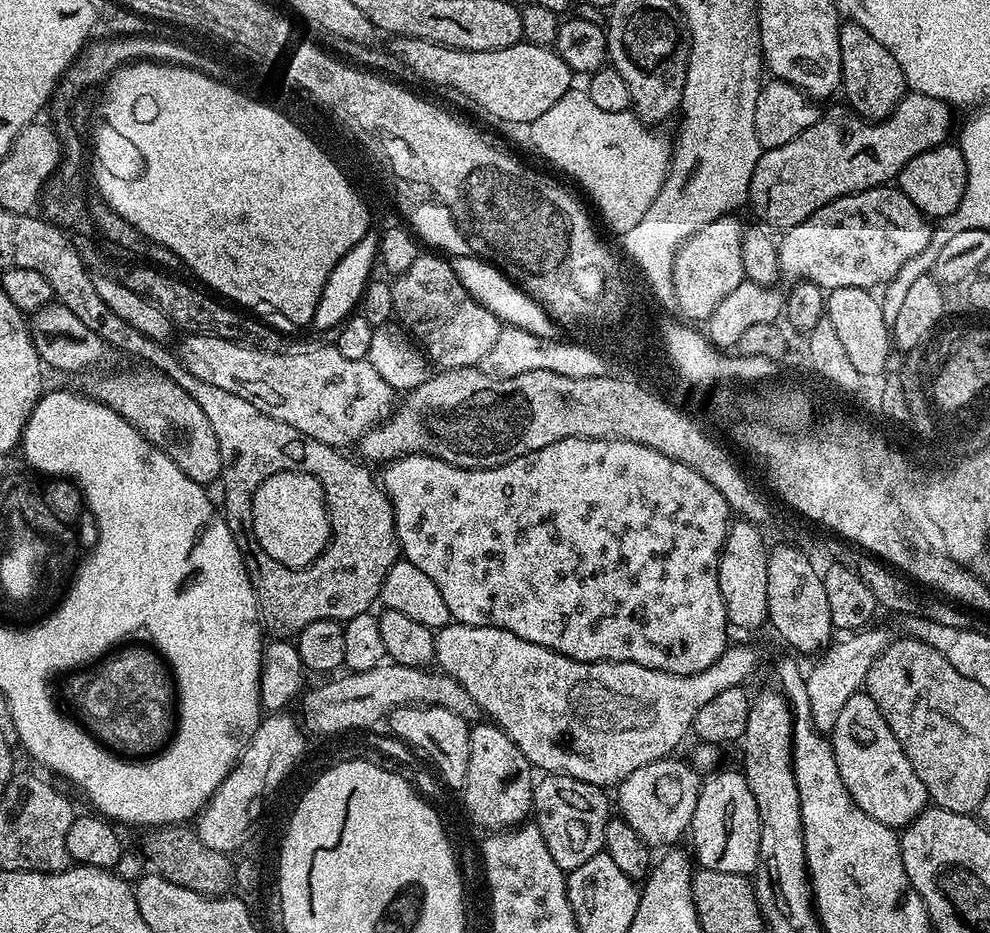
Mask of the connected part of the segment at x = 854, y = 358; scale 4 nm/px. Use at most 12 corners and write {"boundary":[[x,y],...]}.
{"boundary":[[834,288],[826,316],[861,378],[894,348],[889,317],[866,288]]}

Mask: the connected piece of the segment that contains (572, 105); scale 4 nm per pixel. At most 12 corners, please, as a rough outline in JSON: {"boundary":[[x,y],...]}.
{"boundary":[[569,90],[532,144],[617,234],[662,190],[670,140]]}

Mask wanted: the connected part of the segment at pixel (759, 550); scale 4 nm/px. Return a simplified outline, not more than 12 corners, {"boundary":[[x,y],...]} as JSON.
{"boundary":[[752,521],[729,527],[718,586],[729,625],[768,624],[770,548]]}

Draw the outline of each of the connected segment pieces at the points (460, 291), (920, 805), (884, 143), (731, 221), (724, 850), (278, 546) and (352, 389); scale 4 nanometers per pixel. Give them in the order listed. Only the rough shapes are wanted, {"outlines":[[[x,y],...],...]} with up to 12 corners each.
{"outlines":[[[420,254],[394,316],[433,365],[475,368],[502,323]],[[874,698],[830,733],[838,774],[870,818],[903,830],[930,801]],[[909,91],[892,115],[832,108],[761,151],[748,204],[787,230],[883,188],[949,139],[953,109]],[[729,214],[676,249],[672,300],[707,321],[745,283],[746,228]],[[743,771],[700,785],[690,829],[701,868],[748,876],[758,802]],[[305,472],[252,496],[260,548],[305,568],[331,540],[327,497]],[[184,334],[194,378],[331,448],[397,393],[334,346],[263,352]]]}

